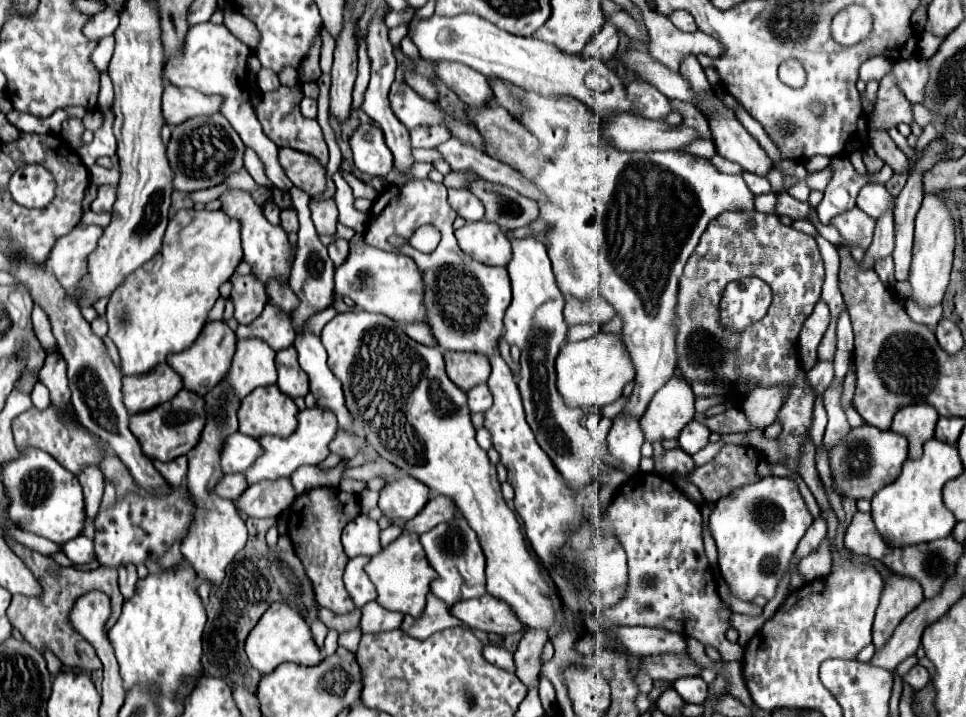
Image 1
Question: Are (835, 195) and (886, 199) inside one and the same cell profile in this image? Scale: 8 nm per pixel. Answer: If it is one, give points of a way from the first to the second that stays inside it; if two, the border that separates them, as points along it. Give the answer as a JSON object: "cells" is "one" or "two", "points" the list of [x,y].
{"cells":"two","points":[[855,207],[855,201],[858,197],[859,191],[866,184],[876,183],[884,185]]}

